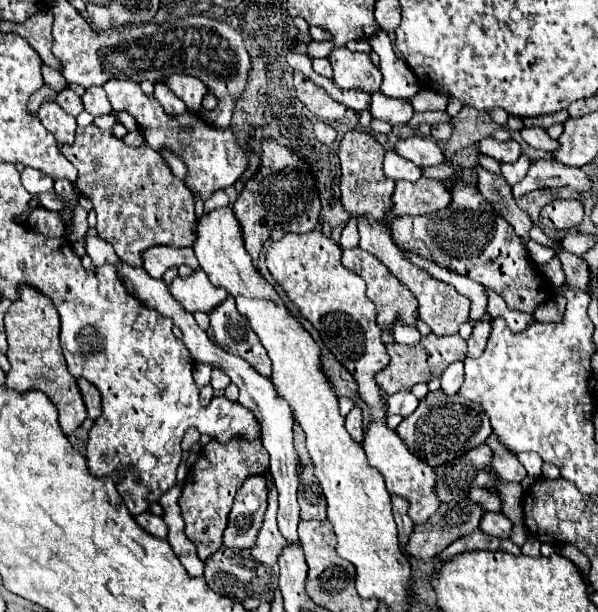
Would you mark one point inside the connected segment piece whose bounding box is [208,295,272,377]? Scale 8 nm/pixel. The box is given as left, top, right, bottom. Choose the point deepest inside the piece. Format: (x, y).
(231, 331)

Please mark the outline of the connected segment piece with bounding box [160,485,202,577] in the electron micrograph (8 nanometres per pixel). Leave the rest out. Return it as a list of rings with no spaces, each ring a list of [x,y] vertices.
[[[174,485],[162,495],[162,501],[160,501],[160,505],[164,507],[164,521],[168,525],[168,543],[172,545],[176,557],[186,567],[186,571],[194,577],[200,577],[202,561],[196,555],[194,543],[184,535],[184,521],[180,517],[180,507],[178,507],[180,493],[182,493],[182,487]]]

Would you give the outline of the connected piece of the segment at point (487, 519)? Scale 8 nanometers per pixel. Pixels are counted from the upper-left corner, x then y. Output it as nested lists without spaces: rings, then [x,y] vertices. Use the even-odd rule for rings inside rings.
[[[488,511],[480,519],[480,531],[484,531],[486,535],[492,535],[492,537],[498,537],[498,539],[508,539],[510,531],[512,531],[512,523],[510,523],[510,519],[506,519],[506,515]]]

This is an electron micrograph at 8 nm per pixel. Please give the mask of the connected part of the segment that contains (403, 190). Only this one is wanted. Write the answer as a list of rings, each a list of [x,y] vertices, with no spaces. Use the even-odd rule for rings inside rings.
[[[420,177],[416,183],[398,181],[396,183],[396,191],[392,195],[392,215],[390,215],[388,223],[392,219],[396,219],[398,215],[426,215],[426,213],[434,213],[434,211],[446,207],[446,203],[450,203],[450,193],[446,189],[446,185],[436,181],[436,179]]]

